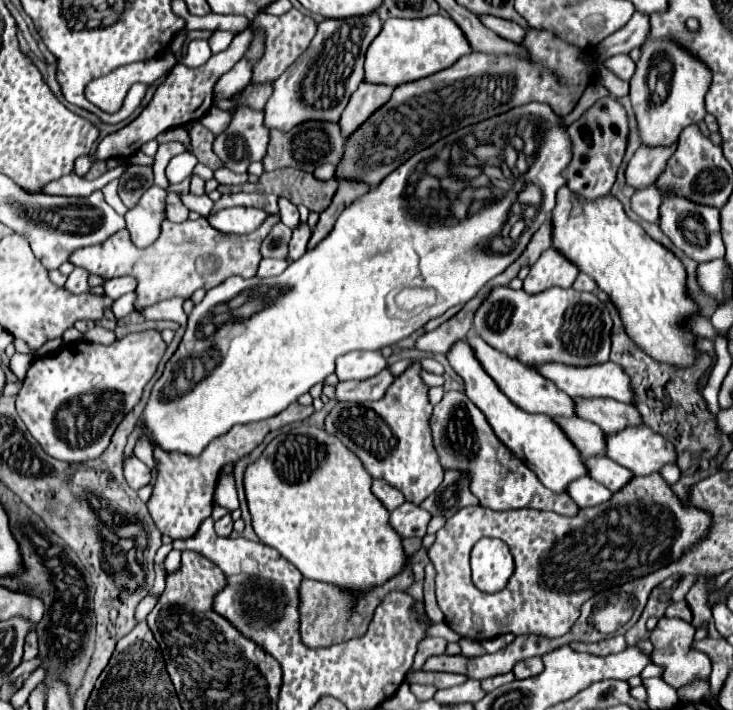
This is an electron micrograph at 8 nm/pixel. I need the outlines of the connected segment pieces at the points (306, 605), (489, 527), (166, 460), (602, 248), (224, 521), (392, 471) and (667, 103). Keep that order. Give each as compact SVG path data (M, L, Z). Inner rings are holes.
M405 568L399 576L391 578L381 588L373 588L363 598L353 600L353 596L341 592L339 588L335 588L331 584L321 584L321 582L315 582L315 580L301 580L301 586L299 586L299 596L301 596L299 634L301 634L303 644L309 646L309 648L333 646L333 644L347 642L351 638L363 636L367 632L367 626L369 626L369 622L373 618L375 608L383 602L383 598L393 590L407 592L411 584L413 584L413 572L409 568ZM353 606L355 606L355 610L353 610Z
M655 472L651 476L635 476L625 488L621 488L617 494L613 494L613 498L605 504L599 504L599 506L591 506L591 508L583 508L577 516L573 518L567 518L567 516L559 516L559 514L553 514L553 512L545 512L545 510L535 510L535 508L517 508L517 510L505 510L505 512L495 512L495 510L489 510L489 508L483 508L483 506L467 506L467 508L461 508L461 512L453 514L445 526L437 532L437 540L435 544L429 548L429 558L431 562L435 564L435 570L437 570L437 578L435 578L435 594L437 594L437 602L439 602L439 608L443 610L445 614L445 622L449 624L449 628L453 632L457 632L459 636L463 638L471 638L471 640L489 640L489 638L495 638L499 634L541 634L541 636L561 636L565 634L573 624L575 620L579 618L579 608L585 600L589 600L591 596L595 596L597 592L601 590L607 590L607 588L613 588L613 586L621 586L629 580L637 580L649 572L655 572L671 562L675 562L677 558L681 558L693 544L701 542L703 536L707 536L709 528L713 526L713 516L709 516L709 512L705 510L697 510L697 506L689 506L685 504L669 486L667 482ZM483 536L491 536L491 538L499 538L499 540L505 540L505 544L509 546L513 558L515 558L515 574L511 576L509 584L497 592L497 594L483 594L479 592L475 586L473 586L471 578L470 567L470 552L473 548L473 544L483 538Z
M293 402L285 412L269 420L261 420L261 424L239 424L237 428L231 428L225 436L219 436L217 440L213 440L213 444L209 444L209 448L201 452L201 456L183 456L183 452L161 452L161 448L153 448L153 454L157 460L157 468L155 468L157 478L153 484L153 494L147 500L147 508L149 508L149 514L153 516L155 526L171 538L193 536L199 524L207 516L211 516L213 492L223 466L237 462L239 458L253 452L271 430L279 430L291 422L307 420L313 412L315 412L313 406L301 406L299 402Z
M567 186L557 192L557 206L553 210L553 246L561 248L573 264L585 274L589 274L597 286L611 298L615 304L627 336L653 360L661 364L673 364L675 368L689 368L697 360L697 342L701 336L693 334L687 328L687 322L693 316L699 316L699 304L687 294L687 272L683 262L667 250L663 244L653 240L637 222L633 222L619 200L611 194L595 202L581 200L579 196L567 196Z
M229 514L223 516L223 518L219 518L219 520L215 522L215 532L217 532L217 536L229 536L231 530L233 530L233 520L231 520Z
M411 364L381 400L375 402L337 402L325 418L325 432L337 436L363 462L373 478L383 478L395 486L405 500L421 504L443 482L445 470L433 448L433 432L429 428L433 406L427 398L427 384L421 378L421 364Z
M653 40L641 48L637 70L631 78L631 104L637 118L641 142L649 148L673 146L685 126L705 118L705 96L711 84L711 72L689 52L671 40Z

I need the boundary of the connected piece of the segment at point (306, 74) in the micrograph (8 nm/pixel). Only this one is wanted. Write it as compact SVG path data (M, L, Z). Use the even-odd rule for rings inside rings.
M377 14L345 20L323 20L309 48L275 82L273 94L265 104L265 126L289 132L305 120L339 122L349 96L363 80L363 60L369 44L381 32Z

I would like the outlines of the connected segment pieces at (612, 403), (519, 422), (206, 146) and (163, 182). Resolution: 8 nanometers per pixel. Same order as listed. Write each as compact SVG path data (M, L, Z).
M575 398L575 410L577 410L577 416L597 424L607 436L617 434L631 426L643 426L643 420L641 420L641 414L637 412L637 408L631 404L617 402L617 400Z
M457 340L457 344L447 352L447 360L449 360L451 368L463 378L465 394L487 416L497 438L519 460L523 456L523 462L529 464L529 468L537 474L537 478L541 480L541 484L545 488L561 494L561 492L567 492L567 486L573 480L589 474L589 470L585 468L585 460L581 458L581 454L577 452L573 442L569 438L565 438L565 432L561 430L561 426L555 420L551 420L549 416L527 414L521 408L517 408L511 400L507 400L503 396L503 392L497 388L497 384L493 382L493 378L485 370L479 368L477 358L473 356L473 348L469 348L467 340Z
M199 122L192 126L189 130L189 136L191 141L191 152L196 156L199 162L207 165L213 171L223 167L223 162L213 152L213 132L205 126L201 126Z
M167 142L167 144L159 144L159 150L155 154L155 164L153 164L153 172L155 172L155 184L159 188L169 188L169 180L165 176L165 166L167 162L173 158L173 154L179 154L185 150L185 144L181 142Z

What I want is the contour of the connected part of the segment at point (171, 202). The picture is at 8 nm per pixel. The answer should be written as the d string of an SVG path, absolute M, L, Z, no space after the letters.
M169 192L167 196L167 218L171 222L185 222L189 218L189 210L181 204L181 196L177 192Z

